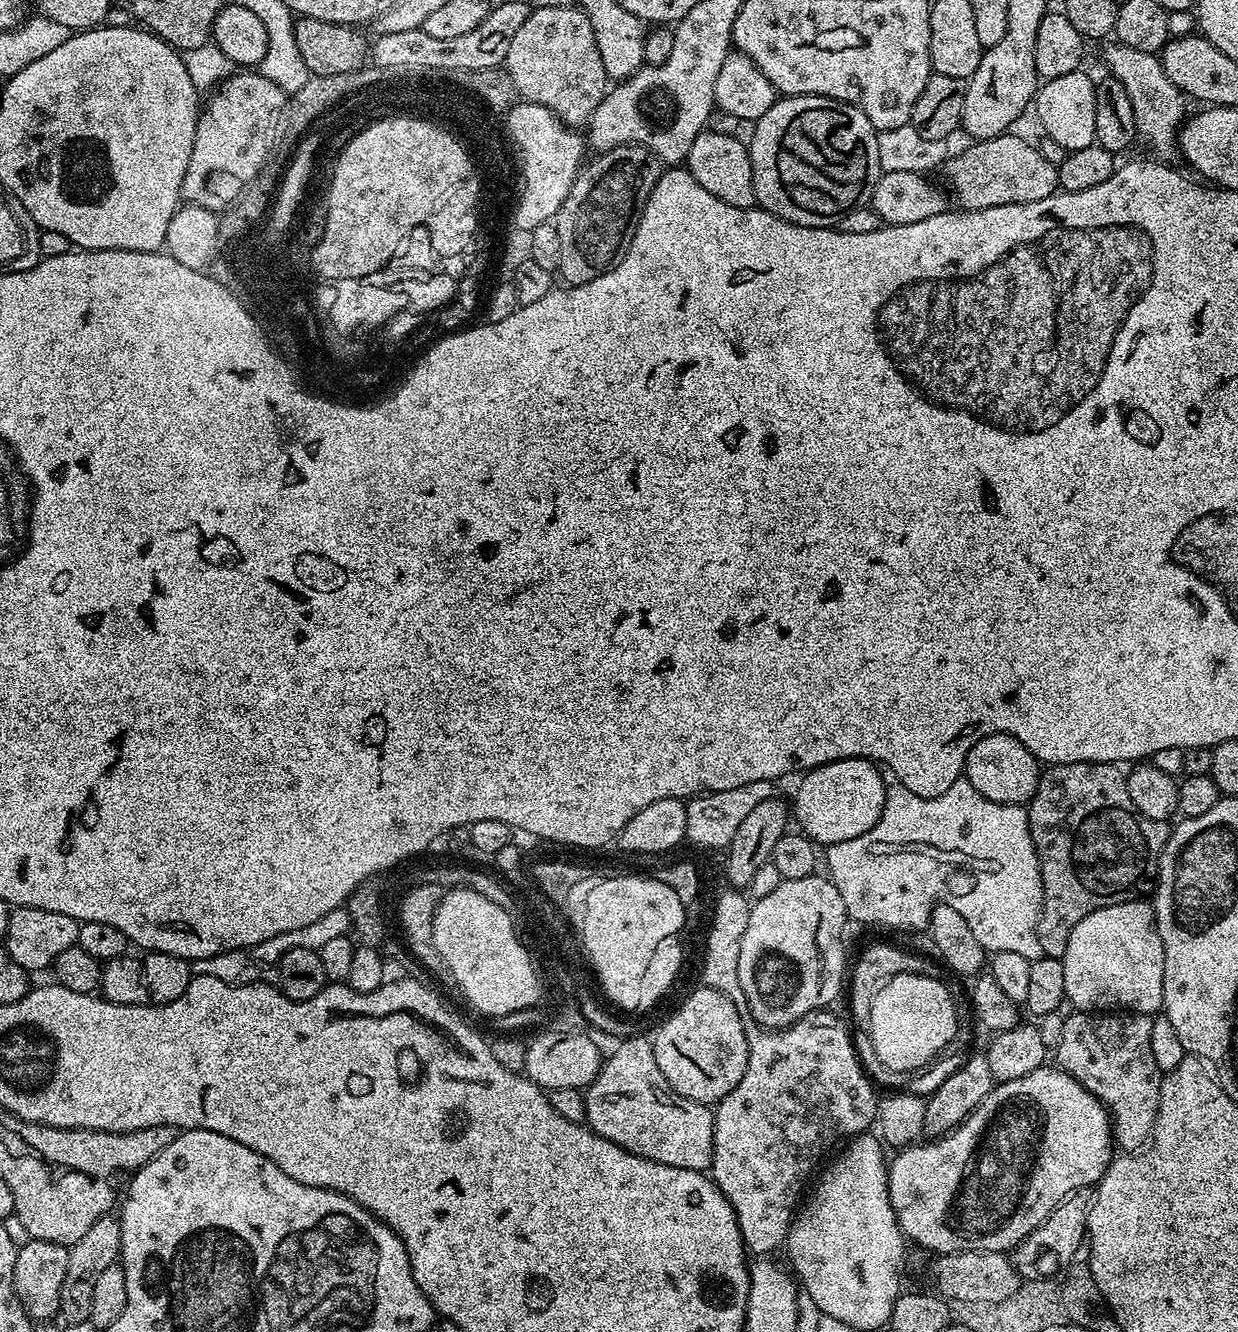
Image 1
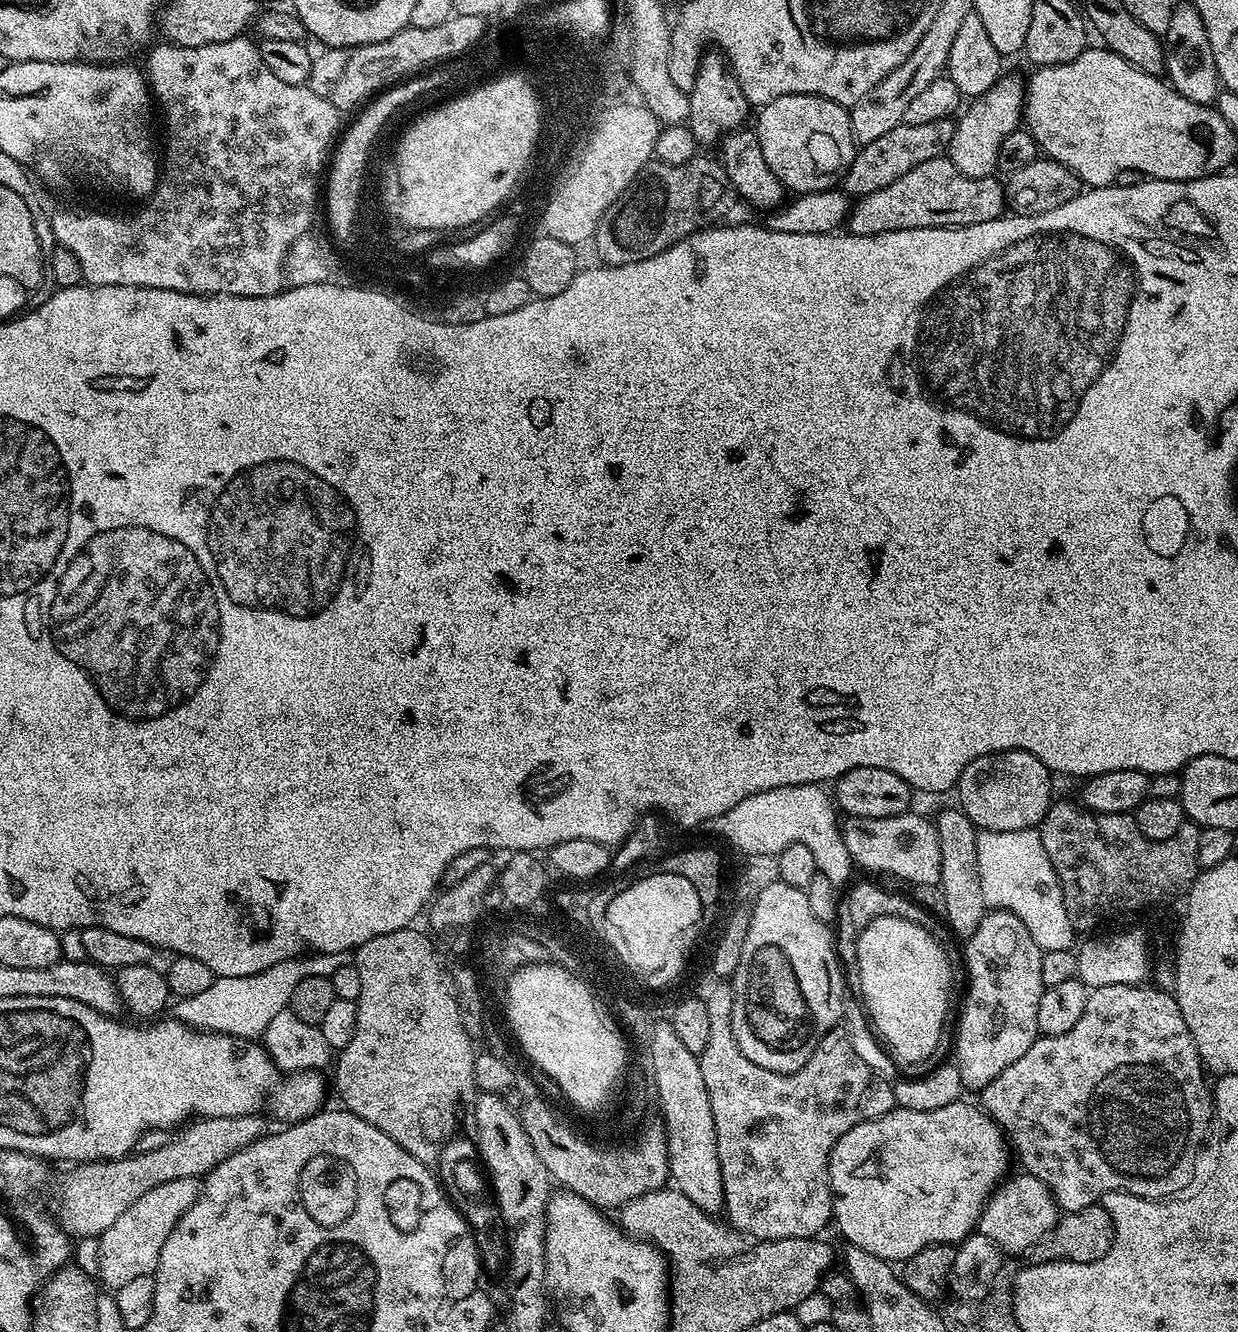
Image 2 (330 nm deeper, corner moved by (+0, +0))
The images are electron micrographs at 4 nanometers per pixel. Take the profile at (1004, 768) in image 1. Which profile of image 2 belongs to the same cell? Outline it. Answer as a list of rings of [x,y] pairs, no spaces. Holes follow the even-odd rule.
[[[992,752],[970,762],[962,770],[955,795],[960,795],[958,807],[977,829],[986,832],[1026,830],[1036,828],[1054,803],[1053,773],[1029,752]]]

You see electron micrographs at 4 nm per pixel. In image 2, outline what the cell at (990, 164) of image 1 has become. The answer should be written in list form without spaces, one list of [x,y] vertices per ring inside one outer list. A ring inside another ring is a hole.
[[[944,156],[930,158],[930,162],[922,162],[922,166],[914,166],[914,170],[902,174],[890,186],[882,190],[874,190],[874,194],[859,197],[848,213],[846,228],[854,236],[877,236],[883,232],[894,230],[914,230],[915,228],[961,228],[978,222],[997,220],[1006,212],[1006,188],[996,181],[995,175],[986,178],[966,178],[955,168],[951,160]]]

